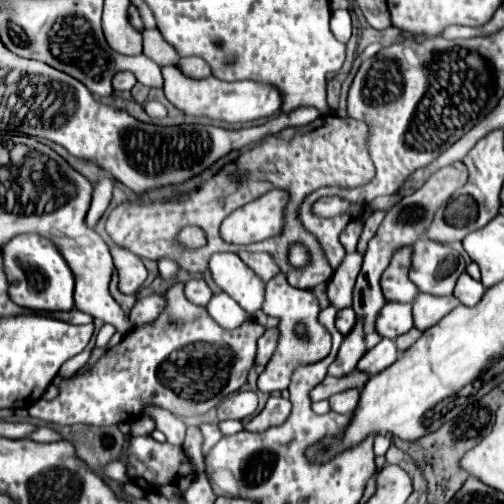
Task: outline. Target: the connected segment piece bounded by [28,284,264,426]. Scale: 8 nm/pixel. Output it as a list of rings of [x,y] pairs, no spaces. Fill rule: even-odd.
[[[174,284],[166,292],[168,306],[160,316],[152,324],[128,332],[118,346],[110,348],[96,364],[88,366],[88,370],[70,378],[56,376],[52,384],[58,388],[58,396],[54,400],[40,398],[38,402],[34,402],[32,408],[28,408],[30,416],[46,424],[58,426],[112,426],[140,418],[148,406],[166,408],[176,416],[206,414],[210,408],[218,406],[228,394],[236,392],[246,382],[246,376],[254,366],[256,340],[264,334],[264,328],[250,320],[236,330],[224,330],[208,316],[206,308],[190,304],[184,298],[182,288],[182,284]]]

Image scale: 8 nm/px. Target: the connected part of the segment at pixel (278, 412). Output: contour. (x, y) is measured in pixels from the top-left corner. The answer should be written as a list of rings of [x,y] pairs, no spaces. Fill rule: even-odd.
[[[268,398],[264,410],[256,418],[252,418],[246,424],[246,428],[250,432],[262,432],[262,430],[266,430],[270,426],[278,426],[278,424],[282,424],[288,418],[290,408],[292,408],[290,406],[290,400],[284,400],[284,398]]]

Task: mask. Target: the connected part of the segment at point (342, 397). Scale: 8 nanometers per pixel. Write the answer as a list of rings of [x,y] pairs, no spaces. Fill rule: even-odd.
[[[346,390],[344,394],[334,394],[328,402],[330,410],[338,414],[352,414],[360,402],[360,390]]]

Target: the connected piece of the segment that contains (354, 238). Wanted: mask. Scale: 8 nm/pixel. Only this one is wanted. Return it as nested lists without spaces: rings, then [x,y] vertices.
[[[354,220],[346,226],[346,230],[340,234],[340,242],[344,244],[344,248],[348,248],[346,252],[354,252],[356,250],[356,244],[360,240],[360,234],[362,234],[362,228],[364,228],[364,222],[362,220]]]

